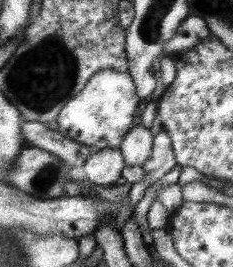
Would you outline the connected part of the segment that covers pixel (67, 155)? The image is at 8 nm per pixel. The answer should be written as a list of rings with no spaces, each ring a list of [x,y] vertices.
[[[23,120],[20,133],[29,146],[51,152],[71,167],[83,166],[94,151],[90,146],[79,144],[59,131],[49,129],[42,122]]]

